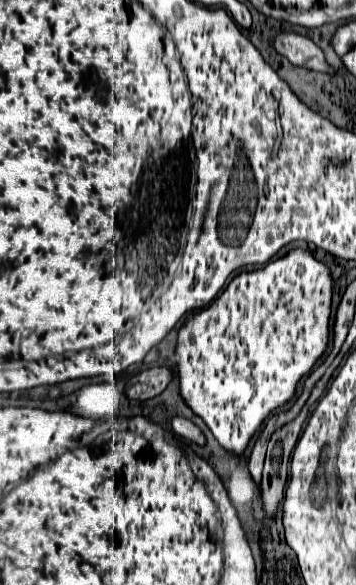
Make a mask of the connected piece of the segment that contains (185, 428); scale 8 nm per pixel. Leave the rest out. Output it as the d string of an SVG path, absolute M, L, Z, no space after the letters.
M171 417L167 419L167 423L171 423L171 429L175 435L183 437L183 439L189 439L189 441L195 441L199 445L205 445L205 435L201 433L199 427L195 427L189 419L183 419L183 417Z

